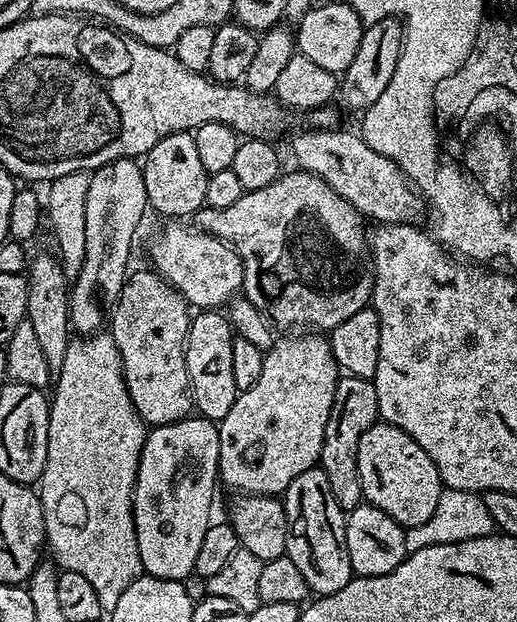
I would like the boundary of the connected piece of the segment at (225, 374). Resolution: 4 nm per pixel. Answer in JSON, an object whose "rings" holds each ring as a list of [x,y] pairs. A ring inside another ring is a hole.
{"rings":[[[199,311],[192,316],[191,326],[187,332],[187,370],[191,384],[191,400],[198,416],[207,417],[210,421],[221,422],[229,415],[229,407],[233,407],[235,398],[241,390],[233,383],[233,343],[236,336],[230,321],[219,311]]]}

